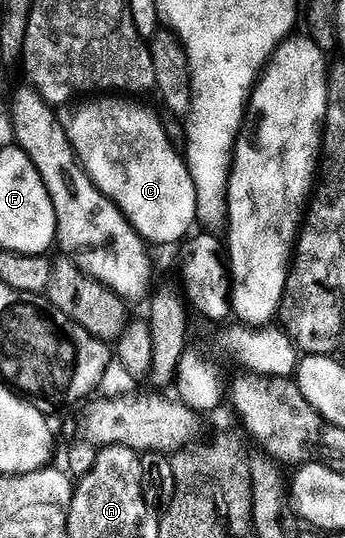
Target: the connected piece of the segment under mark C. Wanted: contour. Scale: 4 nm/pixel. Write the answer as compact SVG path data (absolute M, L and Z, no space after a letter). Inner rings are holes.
M93 97L82 103L85 104L67 123L67 134L73 151L94 185L129 218L129 224L140 233L146 244L180 244L194 230L193 223L195 227L198 222L197 194L184 158L173 148L164 132L162 116L140 107L137 104L140 102L129 97Z

